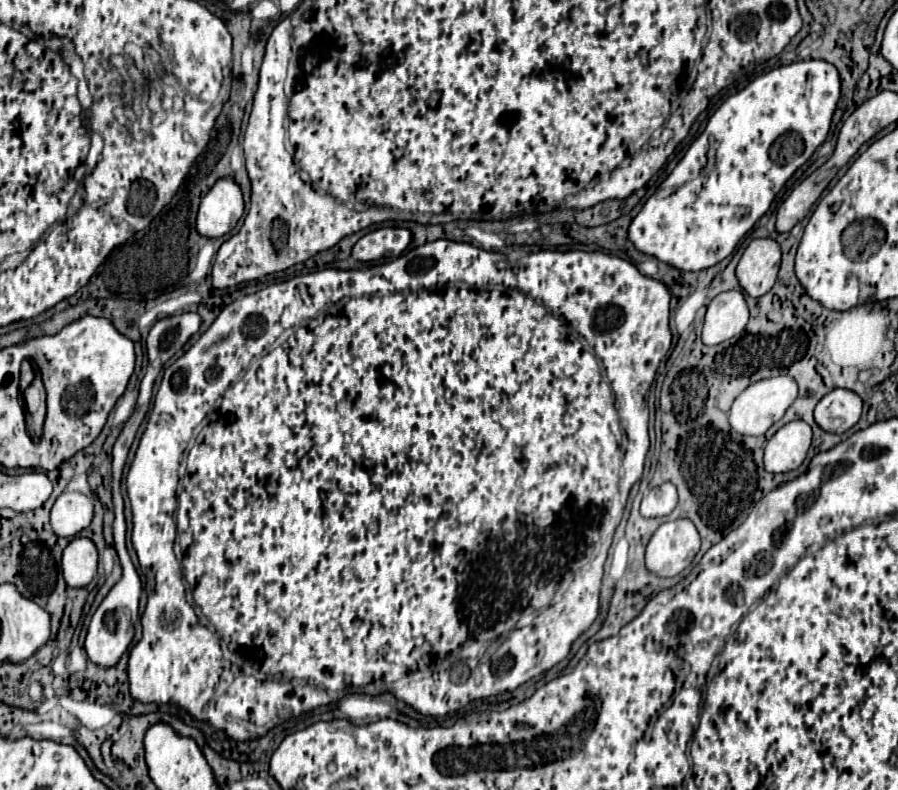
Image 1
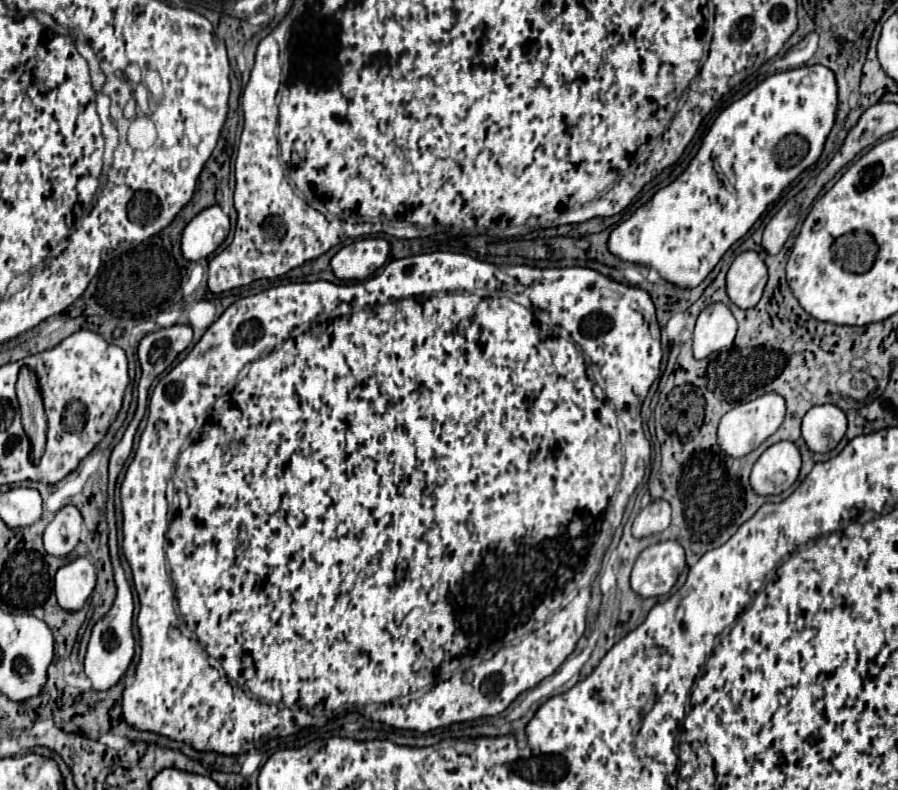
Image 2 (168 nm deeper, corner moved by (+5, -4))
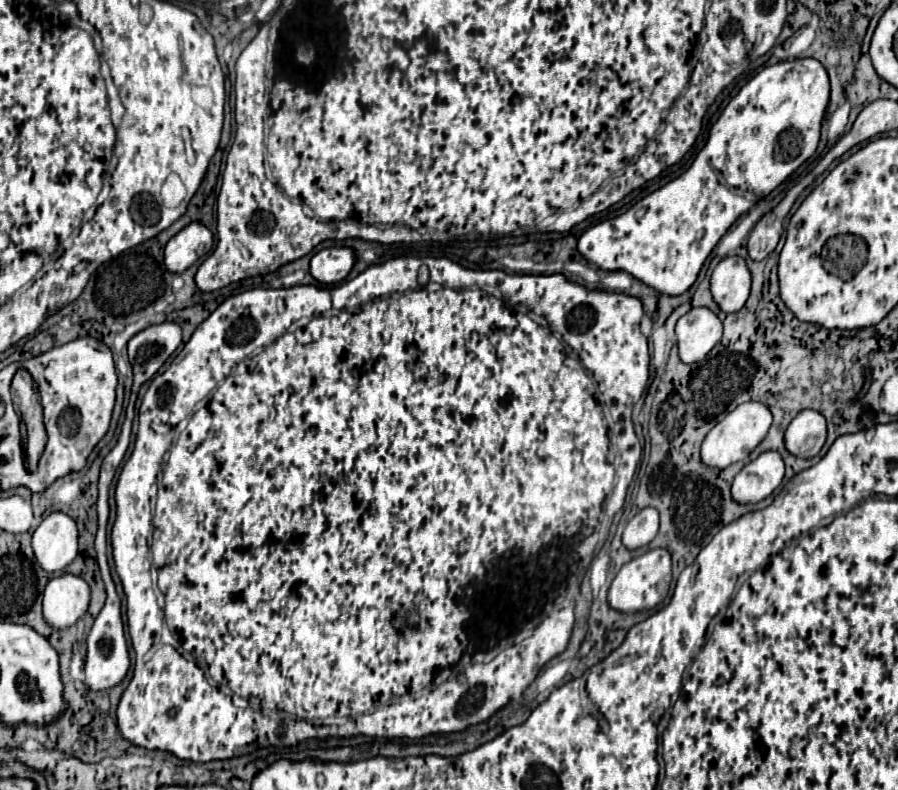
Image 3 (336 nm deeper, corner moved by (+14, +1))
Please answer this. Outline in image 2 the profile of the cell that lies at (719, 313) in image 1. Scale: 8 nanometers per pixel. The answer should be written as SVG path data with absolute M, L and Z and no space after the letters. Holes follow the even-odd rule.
M712 303L698 315L694 329L694 357L704 359L714 351L730 347L736 335L736 319L728 305Z

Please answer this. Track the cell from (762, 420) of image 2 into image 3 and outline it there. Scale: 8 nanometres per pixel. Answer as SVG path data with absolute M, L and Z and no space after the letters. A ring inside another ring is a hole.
M745 402L745 404L737 406L703 440L703 446L701 446L701 462L705 466L721 468L723 470L723 468L731 466L733 462L745 460L761 444L761 440L765 438L769 426L771 426L771 412L761 402Z

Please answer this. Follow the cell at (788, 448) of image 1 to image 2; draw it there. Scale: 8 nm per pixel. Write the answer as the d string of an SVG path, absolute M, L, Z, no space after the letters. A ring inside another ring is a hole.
M774 443L754 463L750 485L758 495L778 495L798 479L800 467L802 457L796 443Z

